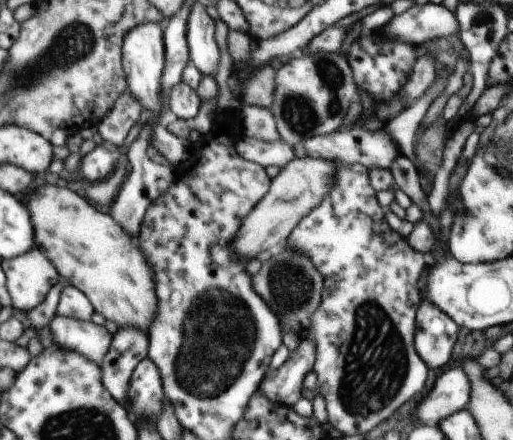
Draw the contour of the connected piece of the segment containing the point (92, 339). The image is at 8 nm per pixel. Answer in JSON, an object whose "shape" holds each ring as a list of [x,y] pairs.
{"shape":[[[67,316],[54,317],[50,324],[52,343],[65,350],[73,350],[83,358],[101,365],[107,357],[110,334],[105,326],[91,320],[76,320]]]}

